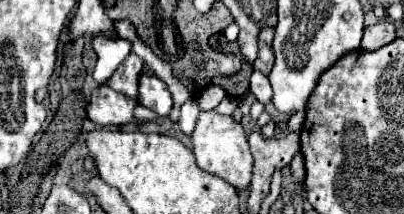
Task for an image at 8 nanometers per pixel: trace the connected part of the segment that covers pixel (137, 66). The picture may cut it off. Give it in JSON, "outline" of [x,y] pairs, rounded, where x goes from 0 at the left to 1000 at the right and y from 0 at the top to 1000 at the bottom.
{"outline":[[[319,257],[295,304],[295,322],[285,332],[285,350],[275,360],[270,407],[285,416],[285,425],[295,425],[295,435],[324,444],[339,472],[339,369],[349,350],[349,322],[354,322],[354,276],[339,266],[339,257]]]}

